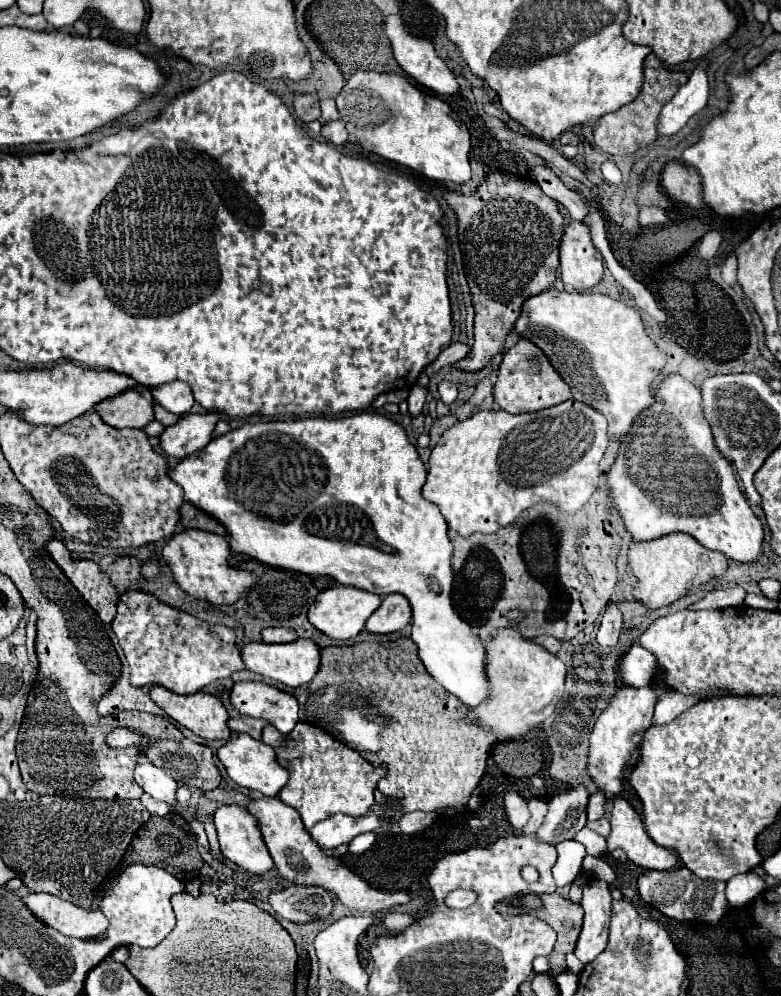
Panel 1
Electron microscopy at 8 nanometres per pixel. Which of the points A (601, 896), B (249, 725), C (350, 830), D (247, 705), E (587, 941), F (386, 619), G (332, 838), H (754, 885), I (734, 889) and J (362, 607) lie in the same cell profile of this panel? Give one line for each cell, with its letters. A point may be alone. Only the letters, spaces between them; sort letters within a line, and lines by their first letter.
A E
B
C G
D
F
H I
J

